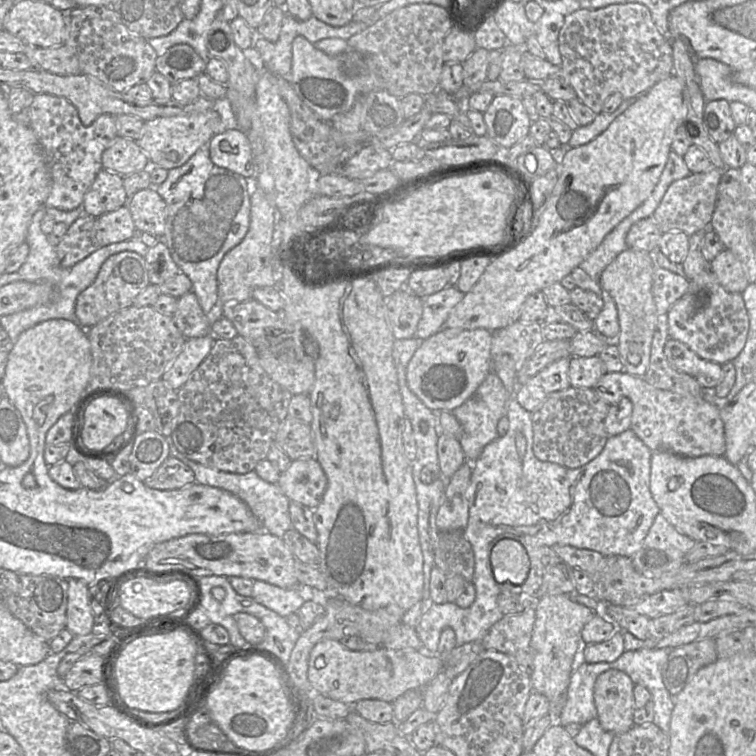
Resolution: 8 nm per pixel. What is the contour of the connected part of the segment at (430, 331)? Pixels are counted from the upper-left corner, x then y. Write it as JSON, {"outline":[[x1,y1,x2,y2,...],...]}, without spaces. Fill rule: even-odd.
{"outline":[[449,285,439,292,421,298,423,313,415,337,427,339,442,330,454,307,464,295,456,286]]}

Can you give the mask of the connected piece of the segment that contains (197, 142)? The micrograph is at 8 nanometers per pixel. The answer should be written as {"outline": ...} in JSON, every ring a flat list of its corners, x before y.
{"outline":[[209,110,184,116,159,117,144,121,140,137,136,142,146,153,152,166,170,170,185,164,201,146,210,140,213,134,222,133,225,130,218,113]]}

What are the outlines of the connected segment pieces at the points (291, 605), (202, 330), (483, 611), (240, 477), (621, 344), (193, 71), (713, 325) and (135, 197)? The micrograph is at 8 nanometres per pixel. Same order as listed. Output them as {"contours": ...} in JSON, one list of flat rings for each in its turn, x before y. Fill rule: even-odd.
{"contours":[[[261,580,254,581,251,597,282,617,296,613,306,601,299,590,299,585,283,589]],[[191,290,177,299,173,321,186,339,202,337,210,332,210,322]],[[513,398,506,405,508,431,487,444,480,456,471,463,471,479,466,490,469,501,469,519,462,531,474,552,474,574,472,584,476,590,473,604,461,608,455,603,431,603,421,615,416,632,423,645,436,652,441,632,449,627,455,633,455,642,464,644,482,641,489,629,504,614,498,607,498,596,506,591,506,583,498,583,490,563,493,545,505,538,504,534,522,536,529,546,564,546,590,549,604,556,629,556,635,554,659,515,659,507,650,491,652,451,631,431,608,437,602,452,592,461,579,468,567,468,556,463,541,461,533,453,532,413,522,408]],[[166,437,166,440,169,445,170,456,180,460,192,469,195,475,195,483,220,488,238,497,257,517,261,524,261,530,264,530,274,536,283,537,288,530,293,529,289,514,291,501,277,484,264,481,255,471,251,471,246,474,235,474,204,466,190,460,184,454,179,452,174,446,171,437]],[[628,247,603,270,599,278,602,289,614,300,618,311,619,334,615,340,611,340,611,343,615,343,619,349,623,372,637,377,644,376,649,367,653,335,659,318,652,294,653,268,651,254]],[[187,44,168,48,155,61,155,71,171,84,185,79,196,79,205,71,206,62]],[[711,269,690,281,688,293,666,313,669,338,684,343,705,360,720,365,732,362,744,348,750,327,741,293,726,291]],[[154,187,134,193,126,205,131,213,136,232,161,238,165,231,166,204]]]}

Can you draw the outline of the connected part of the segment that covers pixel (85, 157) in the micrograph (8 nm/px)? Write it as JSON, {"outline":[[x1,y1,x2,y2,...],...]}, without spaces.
{"outline":[[33,94,29,120,51,175,51,190,45,206,64,211,80,207,85,193,102,169,103,151,118,137,115,117,103,113,91,124,84,125,77,109,67,99,51,94]]}

